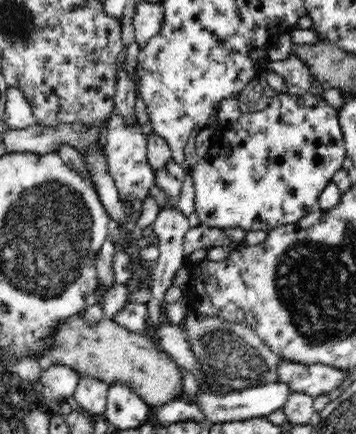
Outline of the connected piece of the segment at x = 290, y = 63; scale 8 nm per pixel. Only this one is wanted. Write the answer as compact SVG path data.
M288 55L288 59L284 61L266 61L266 63L260 63L258 65L260 70L272 70L276 74L283 78L286 85L283 91L286 94L306 95L312 91L310 83L313 78L310 74L310 69L306 66L306 63L299 59L296 55Z

